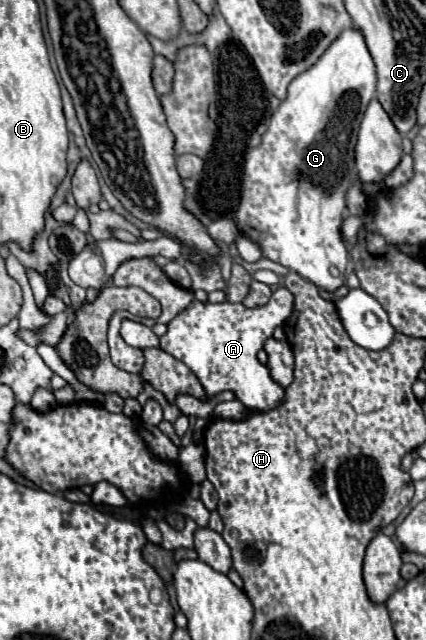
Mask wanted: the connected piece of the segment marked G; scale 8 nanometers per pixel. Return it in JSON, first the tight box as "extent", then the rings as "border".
{"extent":[235,29,375,293],"border":[[[343,29],[317,63],[291,81],[287,99],[271,115],[261,145],[249,149],[245,157],[241,201],[235,213],[241,235],[257,243],[267,259],[281,263],[329,293],[345,285],[347,245],[341,237],[341,221],[347,211],[345,193],[353,181],[359,121],[363,119],[367,103],[375,97],[375,85],[375,63],[361,29]]]}

